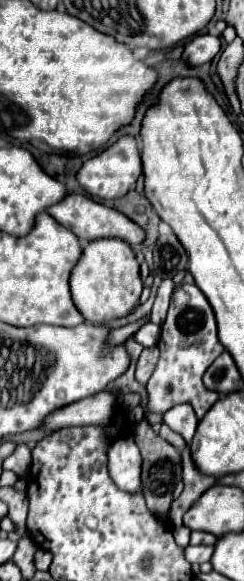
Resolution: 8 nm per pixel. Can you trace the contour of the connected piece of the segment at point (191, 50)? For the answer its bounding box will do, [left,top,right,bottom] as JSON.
[183,34,221,66]

